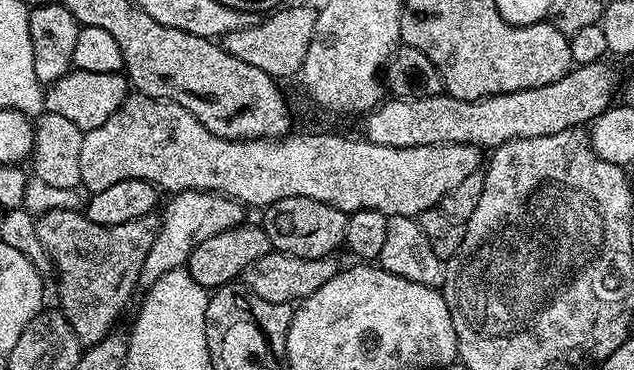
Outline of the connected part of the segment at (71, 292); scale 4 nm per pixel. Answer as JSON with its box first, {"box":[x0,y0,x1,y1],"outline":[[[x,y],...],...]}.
{"box":[35,208,160,346],"outline":[[[74,208],[41,212],[35,217],[38,239],[42,242],[51,267],[60,279],[58,311],[70,322],[81,346],[102,342],[117,327],[116,319],[128,304],[132,291],[137,291],[150,246],[160,229],[156,212],[134,222],[118,222],[118,226],[102,226]]]}

